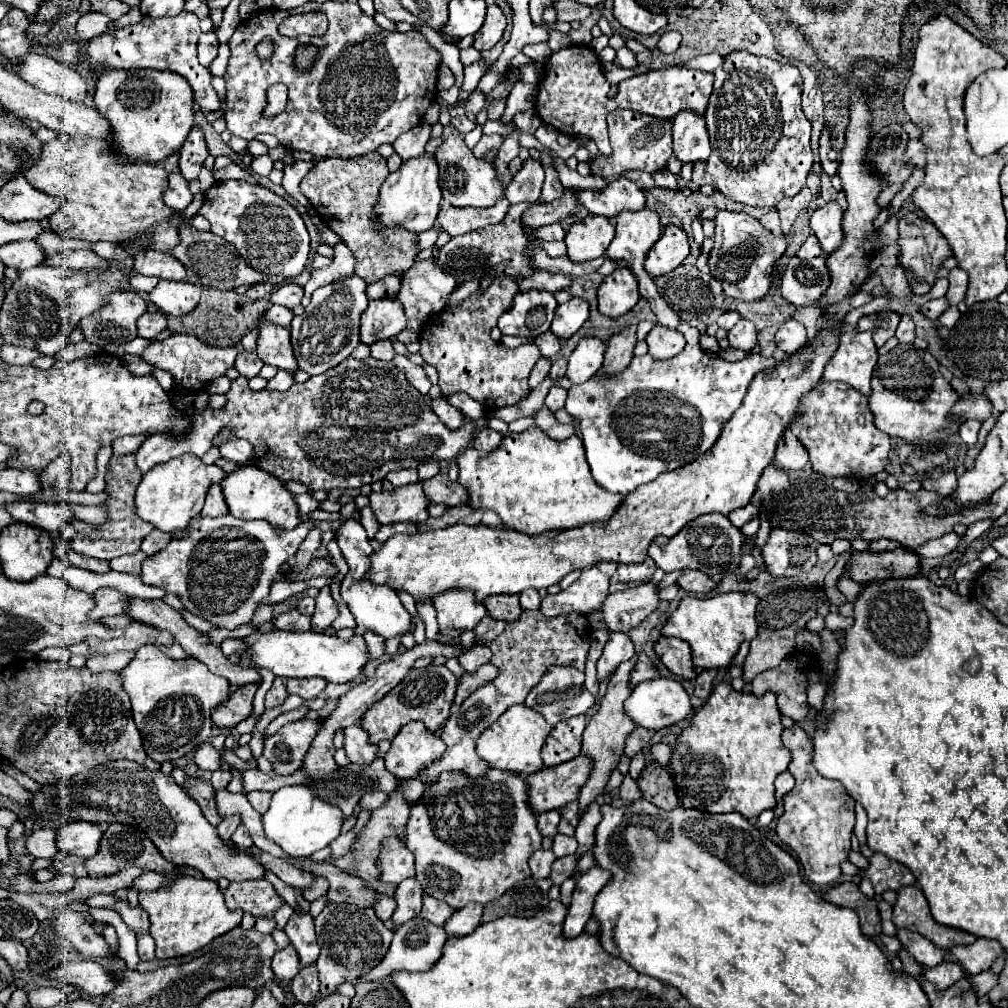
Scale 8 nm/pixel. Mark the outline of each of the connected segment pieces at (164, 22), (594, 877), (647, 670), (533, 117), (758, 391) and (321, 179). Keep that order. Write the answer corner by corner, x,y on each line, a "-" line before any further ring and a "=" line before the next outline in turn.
181,12
171,18
149,18
145,16
139,24
127,26
121,30
113,30
109,34
101,34
93,38
85,46
85,62
91,68
155,68
155,70
171,70
189,80
195,102
203,112
215,112
221,108
219,94
211,86
211,72
197,62
197,38
199,38
199,18
191,12
=
591,866
577,878
573,900
569,906
569,914
565,918
565,936
575,938
583,932
585,924
593,916
593,902
599,890
611,880
611,872
603,870
601,866
=
637,662
637,666
631,670
631,674
629,674
629,684
631,684
631,688
633,686
637,686
639,682
643,682
643,680
651,680
651,678
657,678
659,676
659,672
651,666
651,664
645,664
645,662
=
530,109
516,114
516,126
525,134
534,135
535,131
542,125
542,121
535,109
=
841,322
823,326
823,330
817,332
815,340
811,340
805,348
793,354
791,362
777,366
773,372
757,374
757,378
749,386
749,392
743,404
733,414
731,422
725,424
713,450
707,450
701,458
697,458
697,462
691,462
681,470
665,472
661,474
661,478
655,478
645,486
639,486
633,494
625,498
625,502
621,504
621,510
617,510
607,522
589,522
585,526
567,528
567,530
547,530
545,534
535,534
535,536
521,534
517,530
509,530
503,526
493,528
485,524
477,524
477,526
455,524
443,530
417,532
413,536
395,534
381,546
381,550
377,550
371,556
371,572
367,574
367,578
375,584
389,584
395,590
407,590
415,600
429,600
431,596
437,596
439,592
449,588
471,588
475,590
477,602
483,602
491,594
521,594
527,588
535,588
535,590
549,588
553,584
559,584
565,574
573,570
583,570
587,566
597,566
599,562
641,564
647,558
647,548
655,536
675,536
687,522
695,520
701,514
719,512
727,516
729,512
743,508
751,502
751,496
757,490
759,476
775,456
779,438
783,436
785,428
791,426
791,422
795,420
795,412
801,396
815,388
815,384
821,380
827,360
837,350
839,334
841,334
=
369,152
365,156
357,156
351,160
341,160
341,158
323,158
317,160
313,158
313,168
307,172
307,176
301,180
301,192
307,196
307,200
313,204
317,214
321,216
323,222
349,246
357,258
355,274
359,274
367,284
373,284
381,280
383,276
389,274
403,274
415,264
415,256
419,254
419,238
417,234
409,234
409,230
385,230
385,234
375,234
373,230
373,206
377,204
377,194
379,186
387,178
389,170
385,164
385,158
381,158
377,152

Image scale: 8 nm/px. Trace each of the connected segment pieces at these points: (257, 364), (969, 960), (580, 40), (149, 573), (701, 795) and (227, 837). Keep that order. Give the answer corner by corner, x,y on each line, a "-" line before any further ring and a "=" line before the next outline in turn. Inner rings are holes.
241,350
237,360
235,360
235,370
241,374
241,376
247,376
247,378
253,378
259,374
263,362
261,358
257,358
257,352
247,352
247,350
=
977,938
969,946
953,946
951,954
955,960
969,972
969,974
979,974
981,970
991,968
991,962
999,956
1005,954
1001,944
997,940
989,938
=
595,8
593,14
591,14
587,20
581,22
582,27
577,30
571,29
570,36
572,43
588,45
593,39
591,29
598,23
599,18
601,18
601,8
=
233,514
207,518
197,516
191,520
189,528
181,538
173,538
165,550
149,556
143,562
141,578
145,584
159,586
171,594
177,594
185,608
205,620
213,616
225,616
239,612
239,624
251,622
251,616
259,604
269,594
269,588
281,568
291,556
295,556
299,544
305,540
311,528
336,532
341,520
307,520
295,530
277,530
265,520
241,520
-
209,536
235,536
231,540
211,540
=
719,682
673,744
669,770
679,802
685,808
711,814
739,812
745,818
775,808
773,782
779,772
787,770
791,760
789,750
781,742
781,732
783,724
773,692
765,692
757,698
733,690
729,682
=
233,814
233,818
225,818
217,828
219,828
219,834
223,834
223,840
227,842
227,844
231,844
231,846
235,846
233,842
231,842
231,834
235,832
235,828
241,824
241,818
237,818
235,814

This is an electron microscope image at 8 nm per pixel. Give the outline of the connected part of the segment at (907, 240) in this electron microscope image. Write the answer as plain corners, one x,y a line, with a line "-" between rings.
909,212
899,220
901,264
911,268
915,276
933,284
943,260
951,256
947,240
939,230
917,212

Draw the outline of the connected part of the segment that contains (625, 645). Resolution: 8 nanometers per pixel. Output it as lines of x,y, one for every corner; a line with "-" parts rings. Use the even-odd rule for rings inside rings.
611,632
611,640
607,642
603,656
597,660
597,682
603,682
617,670
617,666
625,660
629,660
635,654
633,642
625,634

